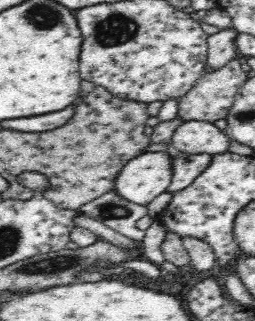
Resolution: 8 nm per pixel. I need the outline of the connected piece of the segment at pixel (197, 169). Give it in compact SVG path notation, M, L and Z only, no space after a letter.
M173 152L172 168L174 168L174 175L172 175L172 183L167 190L169 192L180 191L194 183L194 179L198 179L198 175L202 171L206 171L206 167L212 159L212 154L183 155L181 152Z

